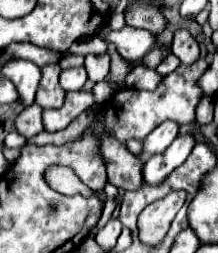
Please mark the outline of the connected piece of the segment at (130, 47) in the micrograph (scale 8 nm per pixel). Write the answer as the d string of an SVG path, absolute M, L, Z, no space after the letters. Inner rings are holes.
M104 25L98 31L98 37L112 41L124 59L142 59L158 45L158 39L152 31L148 33L148 29L136 29L136 27L124 27L120 31L112 31L108 25Z

